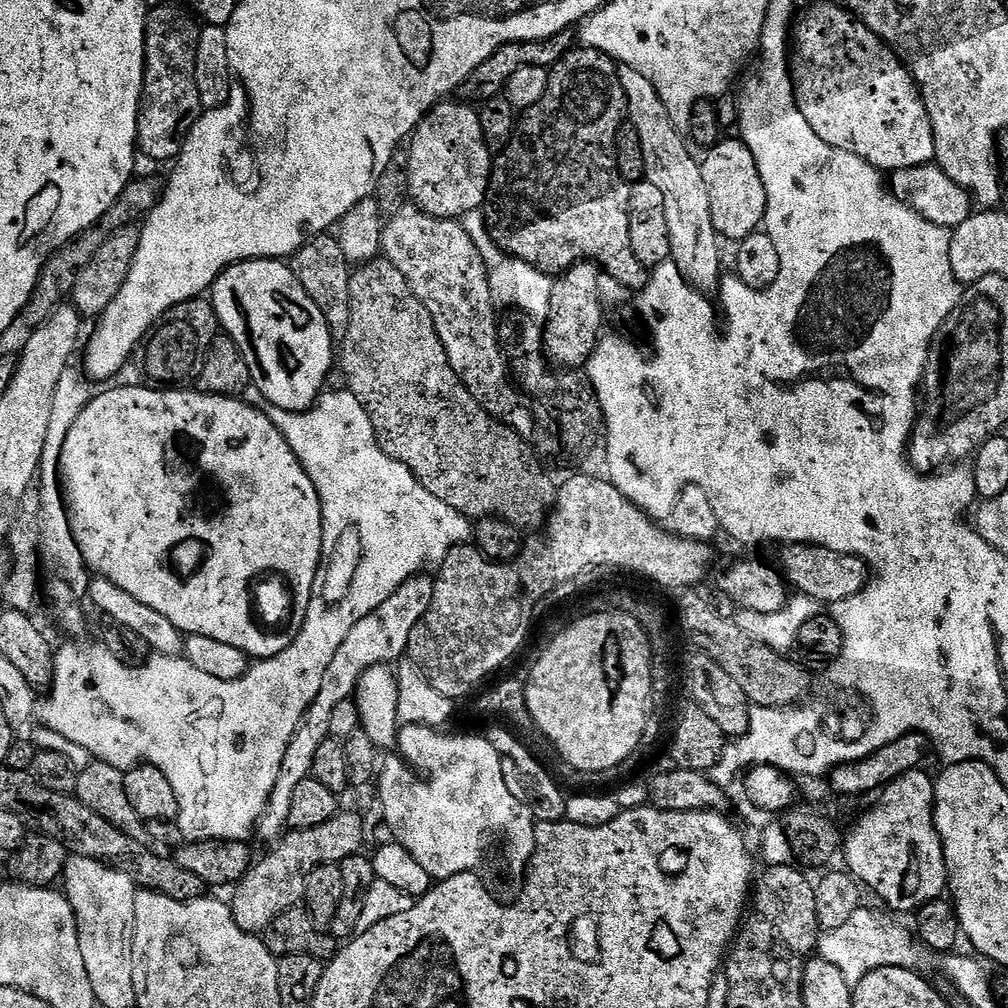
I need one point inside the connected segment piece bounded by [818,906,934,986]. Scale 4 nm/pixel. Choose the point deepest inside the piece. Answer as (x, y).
(869, 941)

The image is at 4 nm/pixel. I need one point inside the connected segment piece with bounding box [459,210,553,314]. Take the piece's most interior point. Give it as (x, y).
(514, 283)

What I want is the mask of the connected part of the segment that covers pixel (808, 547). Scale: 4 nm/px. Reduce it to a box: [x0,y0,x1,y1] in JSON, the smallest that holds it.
[779,543,870,606]

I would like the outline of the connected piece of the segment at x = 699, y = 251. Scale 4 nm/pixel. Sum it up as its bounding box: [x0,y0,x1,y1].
[619,64,722,293]

